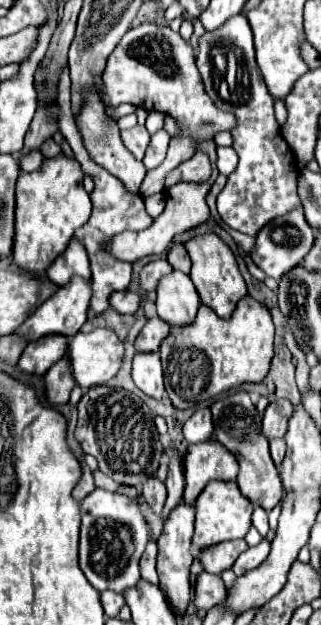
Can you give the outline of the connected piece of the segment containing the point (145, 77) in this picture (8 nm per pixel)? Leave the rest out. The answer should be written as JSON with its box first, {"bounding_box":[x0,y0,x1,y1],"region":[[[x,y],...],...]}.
{"bounding_box":[103,23,237,197],"region":[[[143,23],[135,29],[129,29],[115,51],[109,55],[107,67],[103,71],[103,81],[107,87],[107,103],[117,107],[121,103],[131,103],[147,111],[161,111],[171,115],[181,123],[177,137],[181,141],[171,141],[167,159],[153,171],[147,171],[147,177],[141,185],[141,195],[149,197],[165,189],[165,175],[173,171],[179,163],[191,159],[197,151],[197,143],[213,139],[219,131],[231,131],[237,125],[237,119],[229,111],[221,111],[209,99],[203,89],[201,75],[195,65],[193,47],[167,25]]]}

